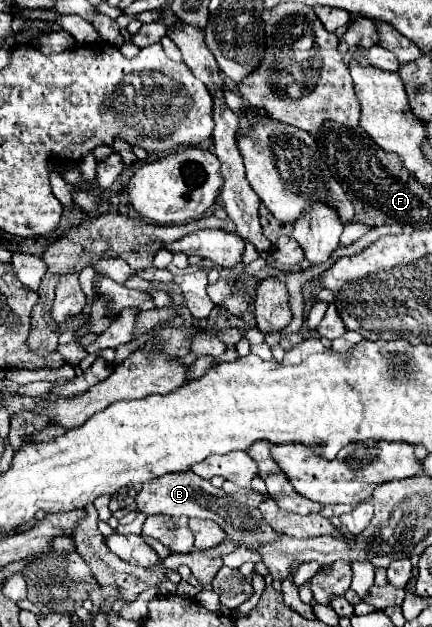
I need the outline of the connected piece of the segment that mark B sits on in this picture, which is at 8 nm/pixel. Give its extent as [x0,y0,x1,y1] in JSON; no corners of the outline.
[136,472,280,550]

